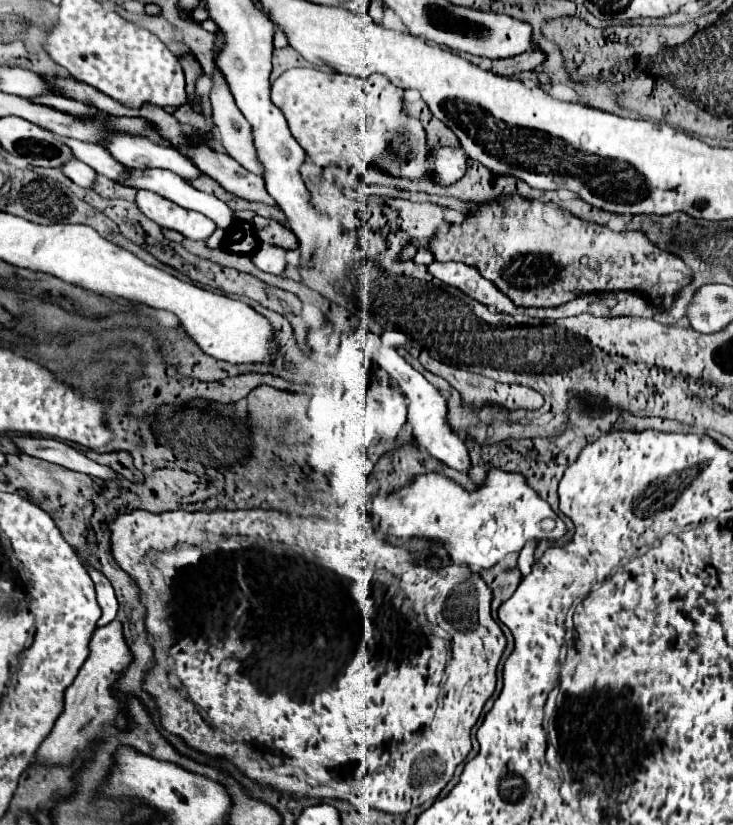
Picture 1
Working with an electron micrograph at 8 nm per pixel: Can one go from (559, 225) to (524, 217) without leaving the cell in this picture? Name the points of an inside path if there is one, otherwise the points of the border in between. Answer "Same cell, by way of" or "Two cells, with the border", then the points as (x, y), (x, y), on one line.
Same cell, by way of (543, 229)

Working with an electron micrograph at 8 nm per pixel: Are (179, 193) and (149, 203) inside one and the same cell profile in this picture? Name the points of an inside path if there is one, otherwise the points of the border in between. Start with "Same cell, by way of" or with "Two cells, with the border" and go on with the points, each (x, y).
Two cells, with the border (138, 191), (142, 189), (150, 190), (178, 204), (181, 208), (200, 212), (213, 220), (218, 227)

